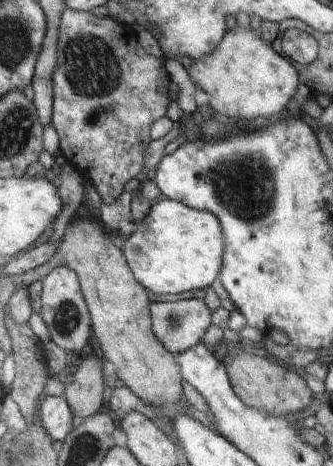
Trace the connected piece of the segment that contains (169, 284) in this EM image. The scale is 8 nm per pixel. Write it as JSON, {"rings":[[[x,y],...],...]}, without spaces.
{"rings":[[[159,198],[137,230],[126,237],[124,256],[136,280],[154,294],[207,289],[223,268],[224,235],[220,221],[174,199]]]}

